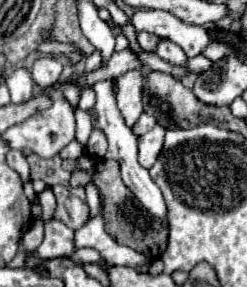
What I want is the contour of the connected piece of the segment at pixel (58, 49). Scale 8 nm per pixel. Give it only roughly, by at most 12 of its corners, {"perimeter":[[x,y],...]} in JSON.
{"perimeter":[[58,41],[40,43],[36,51],[68,55],[74,63],[82,57],[74,45]]}

